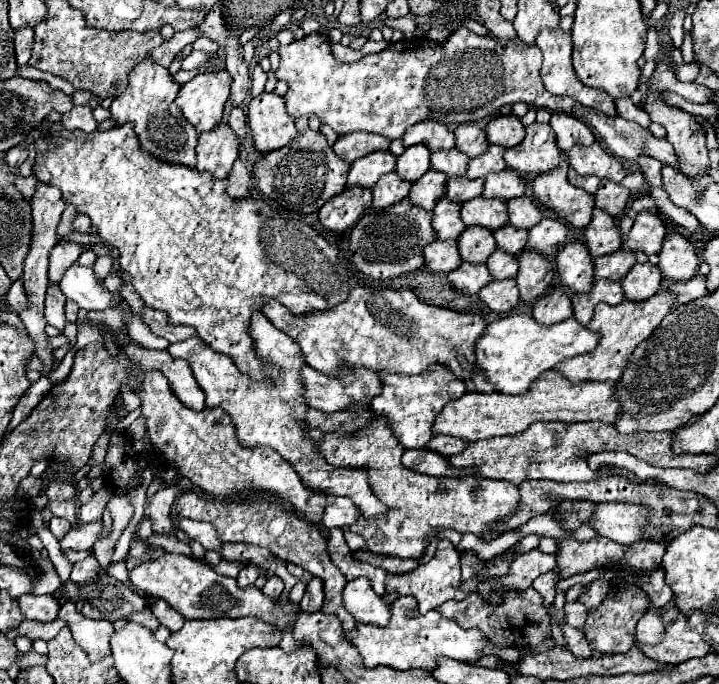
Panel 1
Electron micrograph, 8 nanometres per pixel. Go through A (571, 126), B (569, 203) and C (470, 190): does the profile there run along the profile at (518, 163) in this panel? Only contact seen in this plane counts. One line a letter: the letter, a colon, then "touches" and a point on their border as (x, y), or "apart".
A: touches (555, 138)
B: touches (549, 170)
C: apart

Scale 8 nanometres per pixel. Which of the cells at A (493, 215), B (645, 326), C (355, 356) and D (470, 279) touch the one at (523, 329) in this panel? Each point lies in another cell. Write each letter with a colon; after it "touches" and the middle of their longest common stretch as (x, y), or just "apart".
A: apart
B: touches (587, 352)
C: touches (477, 366)
D: apart

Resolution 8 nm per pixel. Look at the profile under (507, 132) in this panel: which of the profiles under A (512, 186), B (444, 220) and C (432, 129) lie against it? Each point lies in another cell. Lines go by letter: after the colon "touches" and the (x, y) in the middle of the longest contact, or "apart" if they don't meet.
A: apart
B: apart
C: apart

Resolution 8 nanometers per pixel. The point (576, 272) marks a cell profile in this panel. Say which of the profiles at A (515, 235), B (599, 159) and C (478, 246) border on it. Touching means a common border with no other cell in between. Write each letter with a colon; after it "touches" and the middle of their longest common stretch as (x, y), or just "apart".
A: apart
B: apart
C: apart

